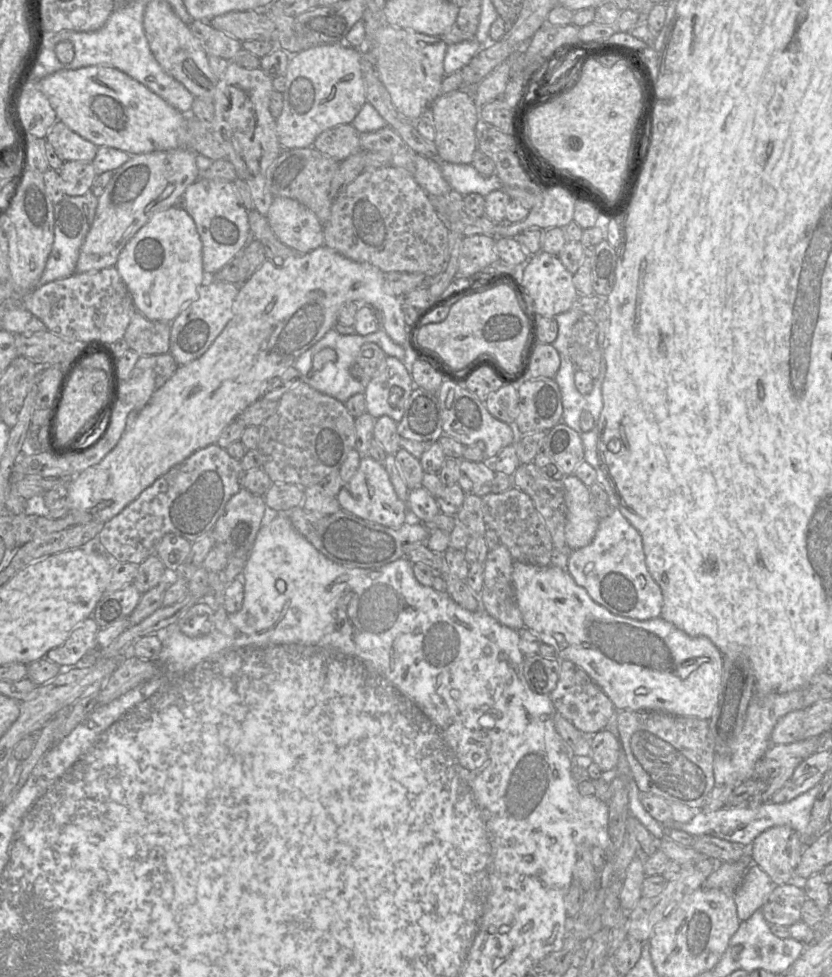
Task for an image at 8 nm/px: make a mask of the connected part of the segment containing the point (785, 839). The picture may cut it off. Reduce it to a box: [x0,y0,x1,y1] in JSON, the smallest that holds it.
[750,826,805,885]

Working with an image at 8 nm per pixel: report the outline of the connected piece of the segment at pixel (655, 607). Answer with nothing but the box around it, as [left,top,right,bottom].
[566,508,663,621]

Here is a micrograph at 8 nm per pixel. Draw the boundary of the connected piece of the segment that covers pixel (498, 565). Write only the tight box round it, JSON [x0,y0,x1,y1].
[480,545,524,631]

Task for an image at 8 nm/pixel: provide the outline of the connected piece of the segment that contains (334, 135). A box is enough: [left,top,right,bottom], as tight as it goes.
[312,124,361,162]

